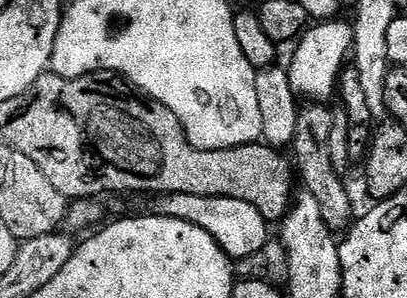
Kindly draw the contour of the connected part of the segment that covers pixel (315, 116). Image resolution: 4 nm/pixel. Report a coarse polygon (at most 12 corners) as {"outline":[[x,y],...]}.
{"outline":[[334,110],[298,111],[292,162],[320,216],[342,232],[355,217],[332,164]]}

